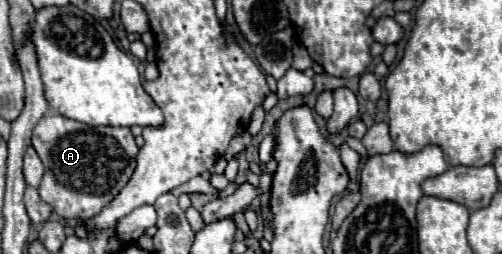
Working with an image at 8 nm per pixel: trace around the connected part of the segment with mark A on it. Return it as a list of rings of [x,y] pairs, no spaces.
[[[44,115],[44,119],[36,123],[32,131],[32,147],[36,149],[46,167],[46,173],[38,187],[40,199],[48,203],[60,217],[78,219],[82,223],[92,219],[92,215],[98,215],[104,209],[104,203],[108,203],[108,199],[114,199],[120,193],[124,183],[128,183],[130,175],[134,173],[138,155],[134,135],[128,127],[92,127],[62,115]]]

